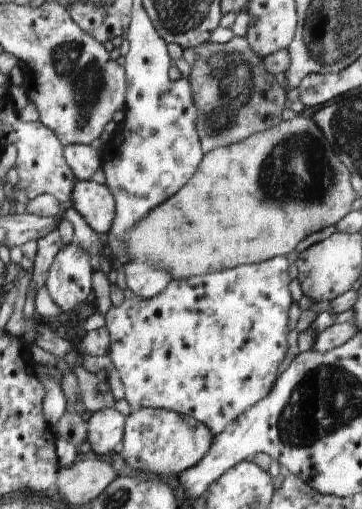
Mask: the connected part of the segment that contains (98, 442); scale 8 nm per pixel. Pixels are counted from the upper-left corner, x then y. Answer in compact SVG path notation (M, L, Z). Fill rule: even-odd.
M114 407L95 411L87 421L84 450L105 456L123 440L124 431L124 417Z

